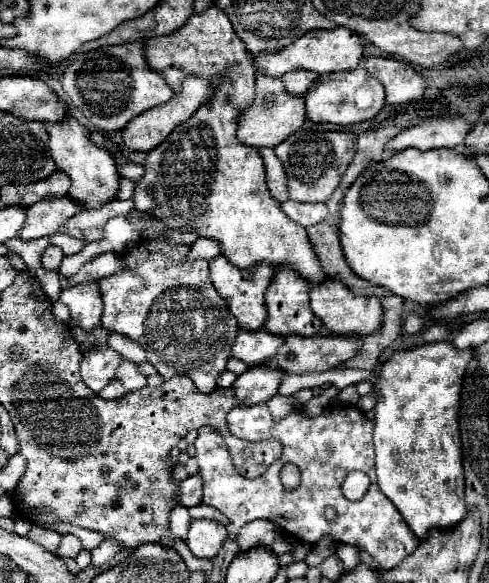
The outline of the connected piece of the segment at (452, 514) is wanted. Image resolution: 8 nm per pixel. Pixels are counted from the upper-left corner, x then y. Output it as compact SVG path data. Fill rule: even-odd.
M440 341L440 343L430 343L430 345L422 345L416 349L408 349L408 351L396 351L386 363L380 365L380 377L376 379L374 391L378 391L378 403L374 407L376 411L376 419L374 419L374 447L376 447L376 475L378 475L378 485L380 491L396 505L396 509L400 511L400 515L404 517L406 525L410 527L410 531L418 537L418 539L426 539L430 529L454 529L466 515L466 503L464 503L464 471L462 471L462 451L460 451L460 431L458 431L458 407L460 407L460 391L462 391L462 377L466 371L466 365L472 357L472 351L458 351L454 349L454 345Z

